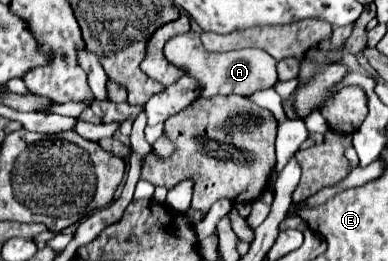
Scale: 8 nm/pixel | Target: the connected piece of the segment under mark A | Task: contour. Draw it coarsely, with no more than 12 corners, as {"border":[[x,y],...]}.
{"border":[[200,35],[172,37],[166,59],[200,97],[252,95],[276,83],[264,49],[210,53]]}

